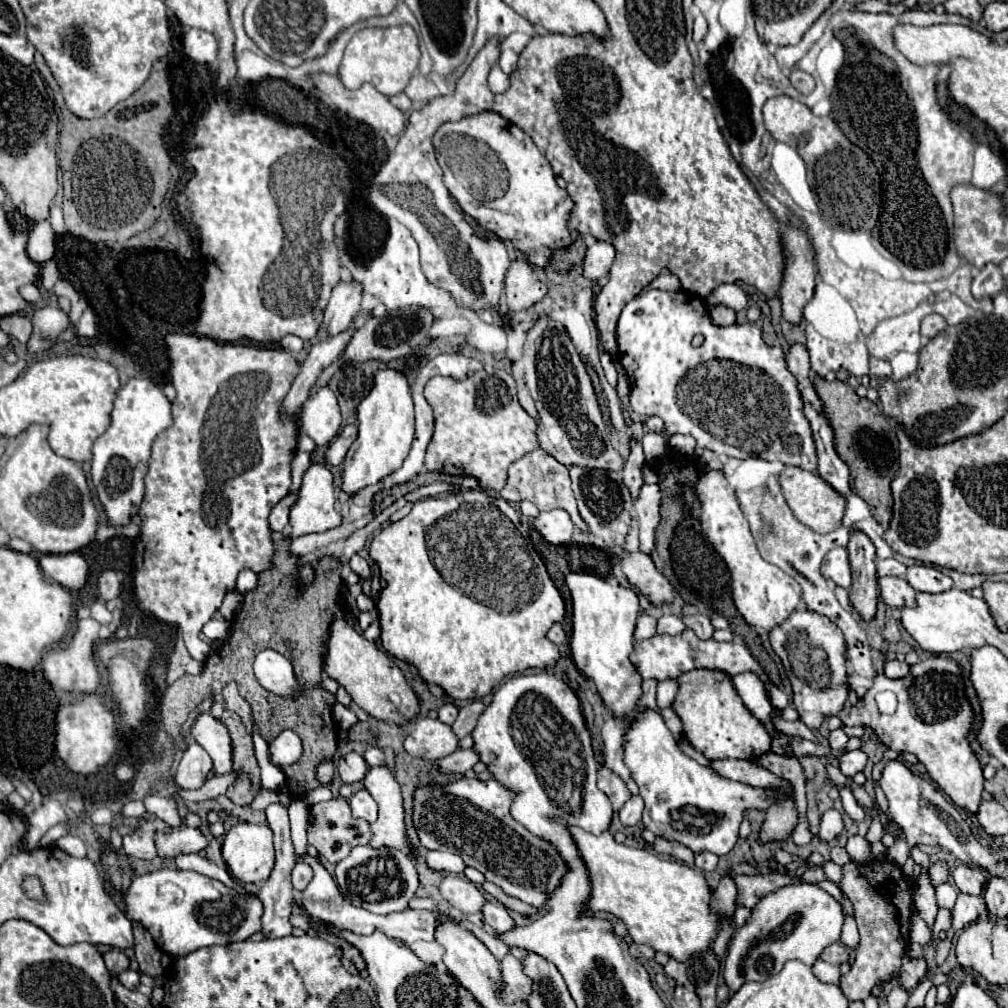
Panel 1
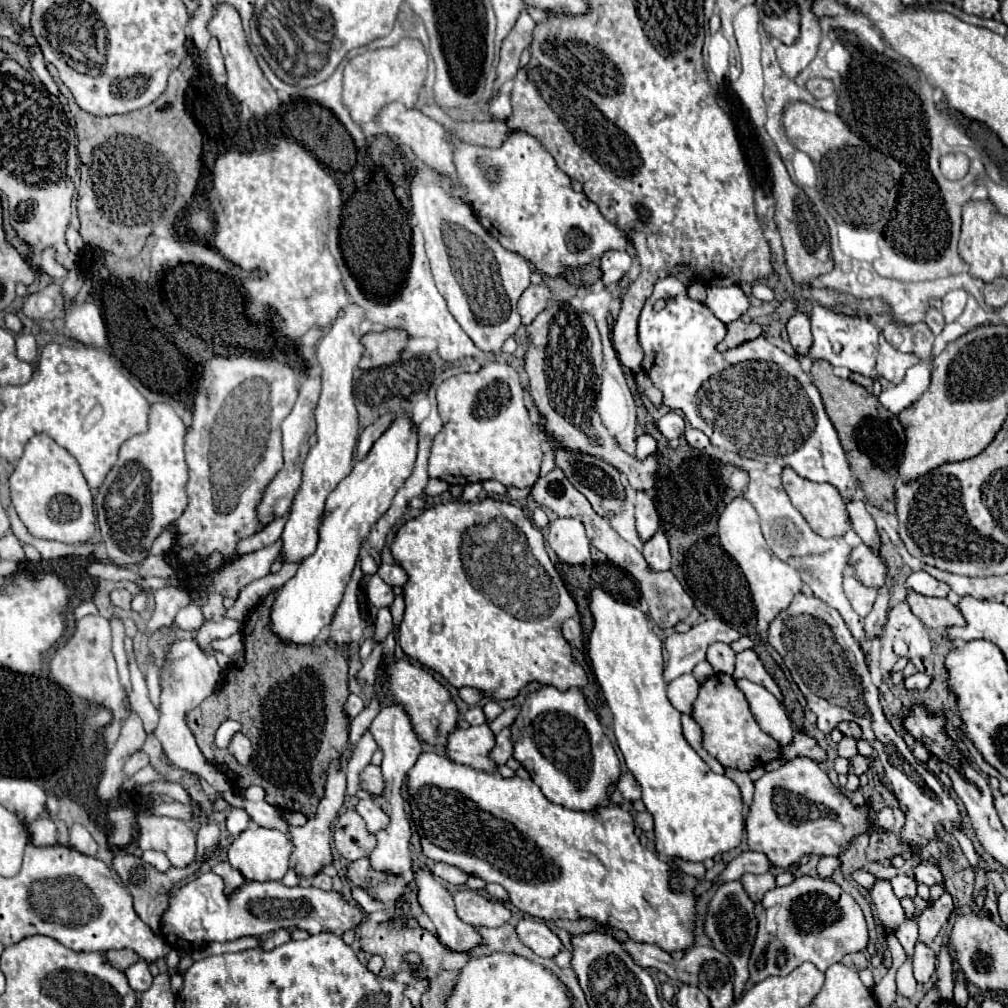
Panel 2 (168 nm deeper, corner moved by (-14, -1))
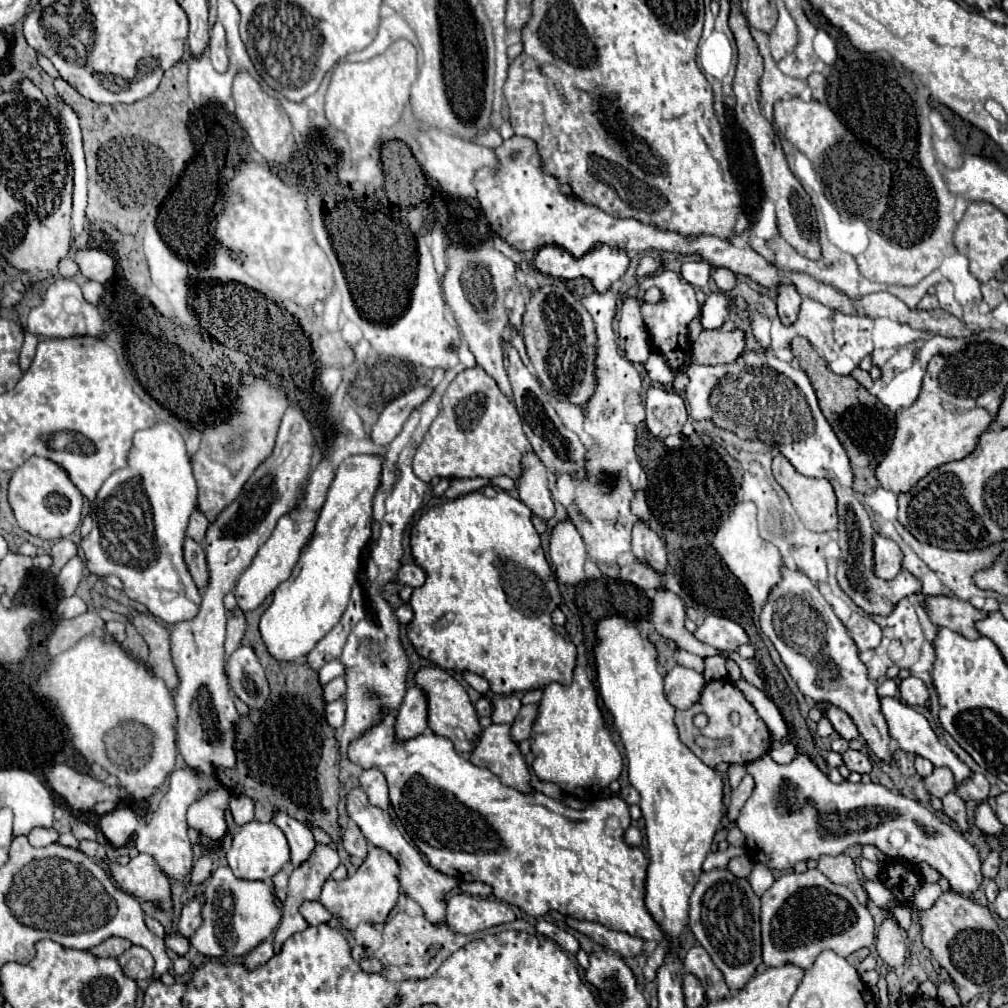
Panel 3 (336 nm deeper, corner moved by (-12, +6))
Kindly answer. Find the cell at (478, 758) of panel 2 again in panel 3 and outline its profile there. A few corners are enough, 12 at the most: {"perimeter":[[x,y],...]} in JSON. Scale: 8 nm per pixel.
{"perimeter":[[511,724],[483,730],[471,754],[505,786],[531,792],[531,766]]}

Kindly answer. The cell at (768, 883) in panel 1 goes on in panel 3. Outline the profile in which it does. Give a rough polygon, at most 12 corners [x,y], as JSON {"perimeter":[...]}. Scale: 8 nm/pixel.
{"perimeter":[[747,854],[731,858],[727,870],[749,876],[753,868]]}

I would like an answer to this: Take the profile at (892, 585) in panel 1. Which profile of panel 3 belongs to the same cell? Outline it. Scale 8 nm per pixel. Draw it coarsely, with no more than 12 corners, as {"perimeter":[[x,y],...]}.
{"perimeter":[[927,596],[935,626],[959,632],[969,640],[981,636],[975,622],[985,614],[969,602]]}

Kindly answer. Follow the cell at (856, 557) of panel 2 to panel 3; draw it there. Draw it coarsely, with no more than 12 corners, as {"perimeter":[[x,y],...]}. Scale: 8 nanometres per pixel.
{"perimeter":[[875,536],[875,572],[893,580],[903,552],[885,536]]}

